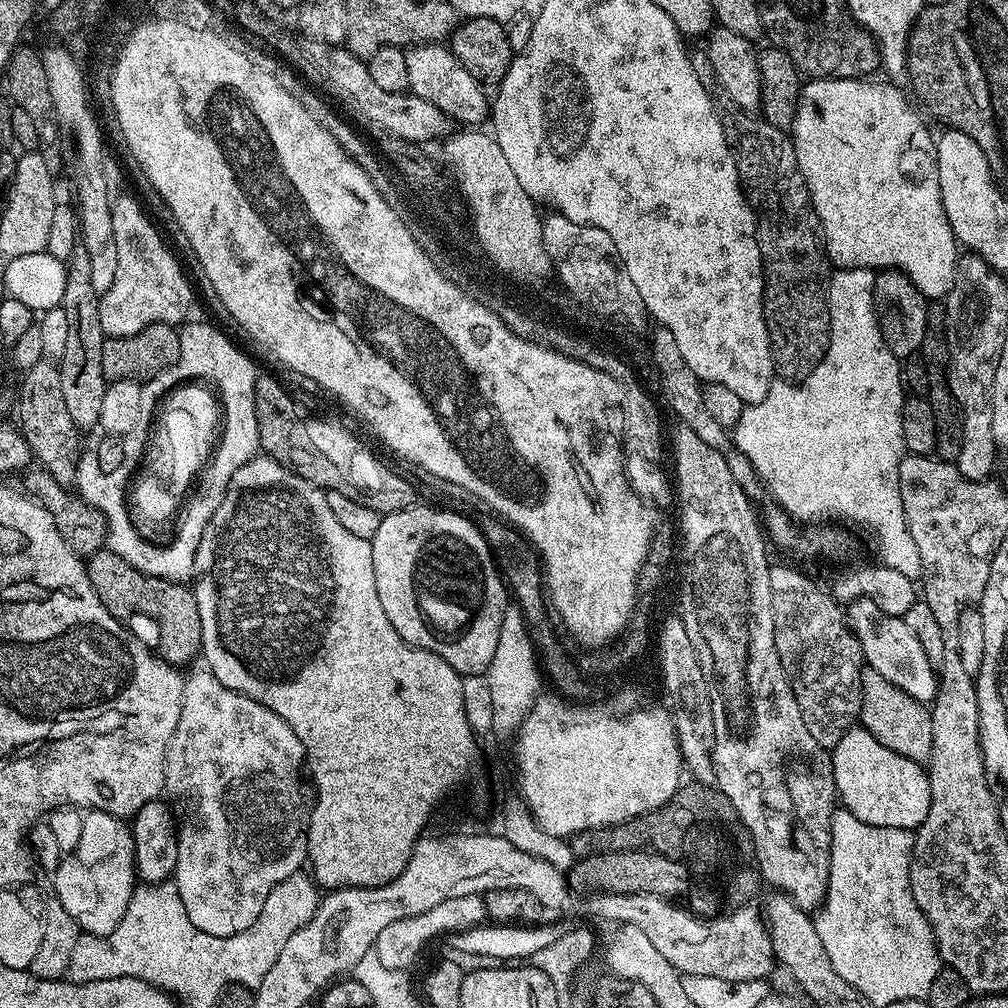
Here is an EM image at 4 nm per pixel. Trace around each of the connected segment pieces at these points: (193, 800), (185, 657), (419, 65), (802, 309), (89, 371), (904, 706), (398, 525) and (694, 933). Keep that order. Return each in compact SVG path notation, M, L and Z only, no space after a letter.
M207 670L196 672L184 681L184 697L182 698L182 710L180 721L174 730L174 734L168 743L166 750L166 762L164 763L164 791L167 803L170 805L176 817L176 841L178 842L178 862L174 873L174 883L178 894L182 898L182 906L186 906L186 914L198 930L202 930L211 936L233 936L239 932L245 932L262 914L262 905L266 898L270 898L270 890L278 882L282 882L290 874L301 871L308 855L308 817L309 809L304 808L304 796L300 793L300 764L305 763L304 744L290 730L290 726L274 710L254 702L254 698L238 694Z
M105 546L87 557L86 567L94 594L124 625L129 636L138 638L165 663L188 664L202 652L202 618L198 618L196 593L187 583L172 583L162 577L150 577L130 566Z
M416 42L405 51L406 58L406 78L408 79L408 88L412 95L422 98L426 102L430 102L434 106L438 106L440 110L447 113L453 120L462 120L466 126L480 126L480 124L489 119L490 116L490 100L484 97L485 89L479 80L475 80L473 76L463 68L458 62L456 55L452 53L451 47L445 46L440 42Z
M735 114L736 116L724 116L722 123L727 135L734 138L734 155L736 157L736 169L740 186L744 190L744 198L752 211L756 214L756 241L760 247L760 257L764 263L764 321L768 331L768 341L772 351L774 372L781 381L799 382L813 372L828 355L828 327L830 326L830 314L828 313L828 277L830 275L830 261L828 252L824 248L824 233L820 230L820 219L816 209L812 207L812 199L808 193L808 187L804 184L804 175L798 170L798 158L796 147L792 144L791 135L779 132L774 126L770 126L763 118L753 118L748 114Z
M77 246L74 254L66 262L68 281L62 305L70 318L70 334L66 341L66 354L58 361L62 382L63 400L80 430L95 429L102 414L102 394L106 394L108 384L102 374L102 346L105 342L102 322L100 321L101 293L94 290L90 282L90 254L82 246Z
M864 667L860 675L862 682L862 702L860 703L859 723L886 750L894 750L894 754L902 754L911 760L927 762L934 746L934 734L930 730L931 711L923 704L918 702L890 678L882 678L878 670Z
M415 506L385 515L378 526L378 534L374 534L371 541L374 586L378 590L378 602L382 602L386 618L390 618L390 626L398 630L407 644L430 650L450 662L461 677L484 676L498 647L498 630L502 630L510 592L475 523L456 512L435 512L432 508Z
M602 892L592 900L592 910L600 918L614 922L613 924L629 923L638 926L646 938L649 938L662 956L683 975L706 974L710 978L726 978L730 982L746 982L747 980L763 980L771 977L774 957L772 937L767 923L760 921L755 907L747 906L736 911L717 915L715 918L701 918L693 915L687 907L678 908L667 897L650 895L641 892Z

